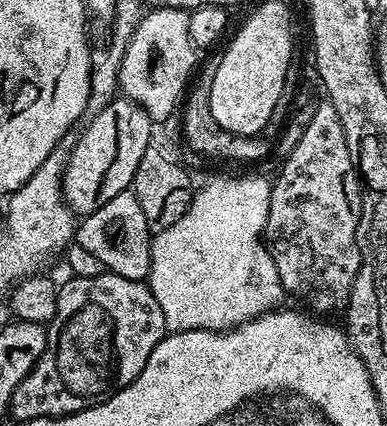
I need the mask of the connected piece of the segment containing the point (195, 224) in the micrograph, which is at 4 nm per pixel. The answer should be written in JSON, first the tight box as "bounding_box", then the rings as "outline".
{"bounding_box":[148,176,284,332],"outline":[[[218,176],[210,180],[201,189],[194,193],[194,201],[190,203],[190,209],[181,216],[172,226],[161,229],[150,242],[150,275],[148,283],[156,302],[160,302],[160,310],[164,310],[164,322],[170,332],[187,332],[193,328],[209,328],[211,330],[229,330],[237,328],[240,324],[246,324],[256,316],[263,316],[266,312],[275,311],[283,303],[284,293],[280,274],[276,274],[276,266],[270,251],[264,243],[264,233],[268,222],[268,206],[270,205],[270,190],[272,184],[269,179],[262,176]]]}

